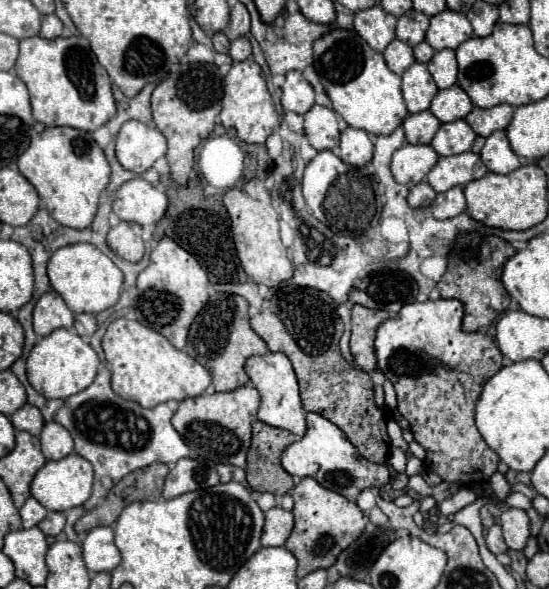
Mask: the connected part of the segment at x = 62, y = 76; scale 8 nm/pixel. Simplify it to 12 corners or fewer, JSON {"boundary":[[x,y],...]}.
{"boundary":[[84,36],[20,40],[34,120],[94,132],[116,114]]}

